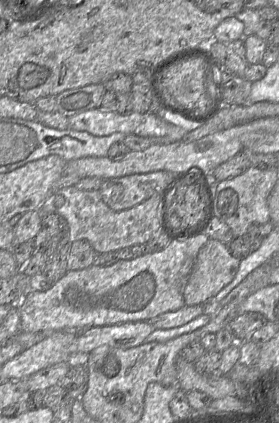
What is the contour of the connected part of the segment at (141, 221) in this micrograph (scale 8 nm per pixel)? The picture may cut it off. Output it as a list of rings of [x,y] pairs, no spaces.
[[[75,186],[54,190],[38,210],[57,213],[68,223],[68,240],[87,240],[97,253],[107,253],[137,244],[145,244],[160,232],[159,195],[126,210],[113,211],[102,200],[98,190],[84,191]]]

